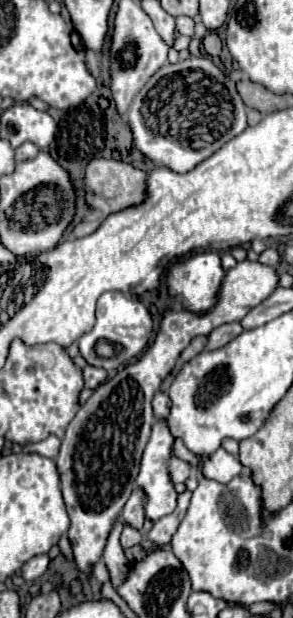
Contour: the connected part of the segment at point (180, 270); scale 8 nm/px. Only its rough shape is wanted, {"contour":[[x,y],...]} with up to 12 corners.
{"contour":[[215,251],[169,267],[167,287],[201,315],[215,303],[223,275]]}

